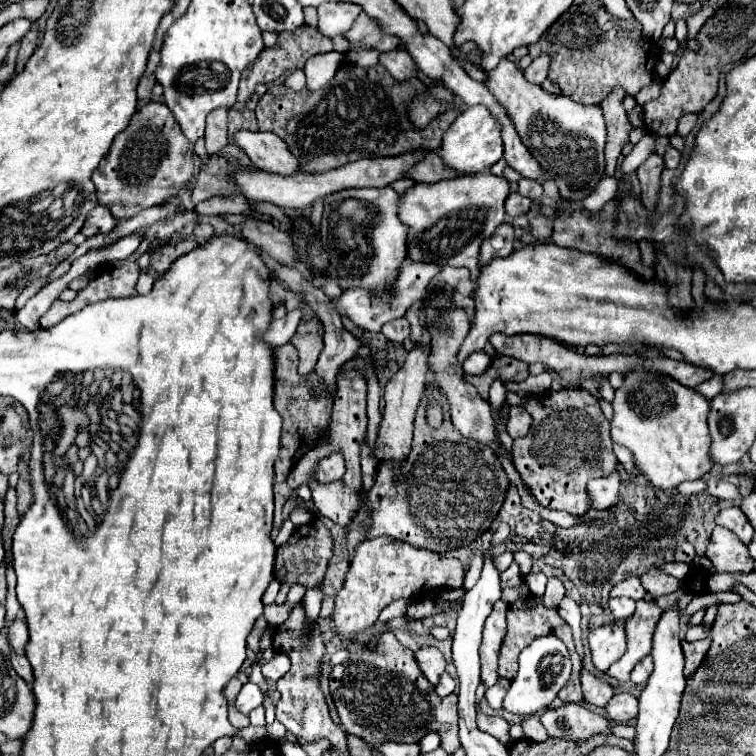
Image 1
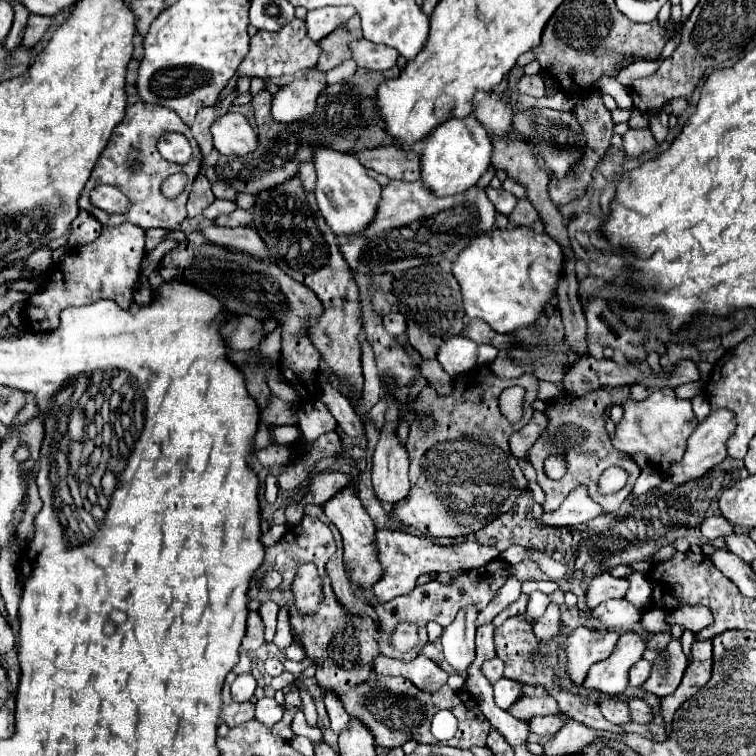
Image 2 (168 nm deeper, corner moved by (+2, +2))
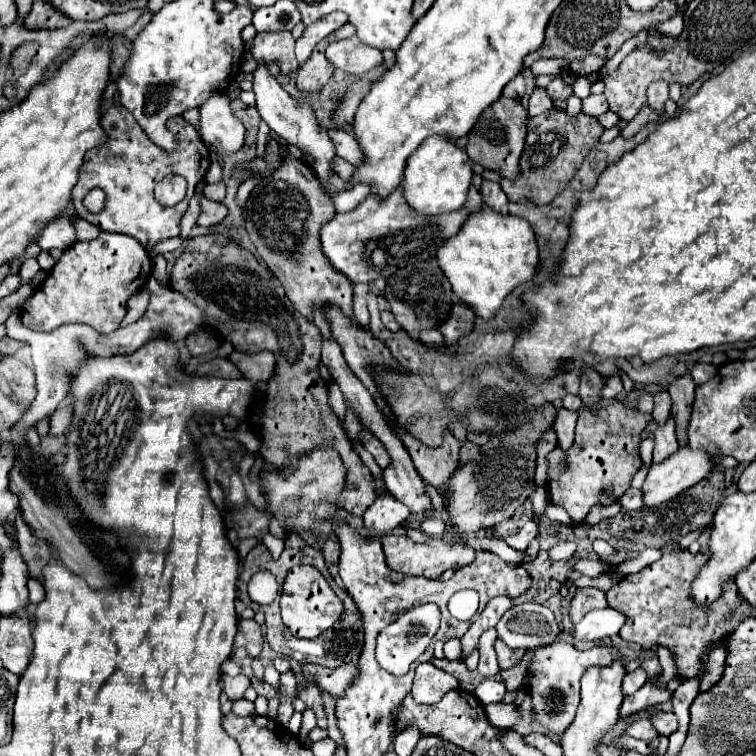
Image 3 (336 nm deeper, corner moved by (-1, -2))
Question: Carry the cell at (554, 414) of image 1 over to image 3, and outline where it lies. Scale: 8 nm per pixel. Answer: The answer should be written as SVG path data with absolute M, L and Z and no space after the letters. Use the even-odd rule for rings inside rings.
M614 401L608 409L600 409L596 415L588 411L588 417L578 417L574 445L568 451L556 447L546 457L550 503L566 509L576 523L582 523L598 501L602 501L602 505L618 501L626 493L632 477L642 465L638 445L640 433L644 431L648 421L650 415L642 415L634 409L628 409L620 401ZM564 459L570 461L570 471L566 473L560 471L560 463Z

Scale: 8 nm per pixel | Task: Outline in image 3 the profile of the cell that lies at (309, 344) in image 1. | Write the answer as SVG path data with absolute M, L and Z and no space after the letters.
M202 235L198 237L198 243L188 245L174 263L170 287L204 309L208 319L218 323L222 337L226 337L228 329L256 327L264 333L262 349L270 349L276 355L276 371L270 377L266 391L268 405L262 407L264 415L260 451L264 459L274 467L284 469L292 457L312 453L322 445L332 445L340 453L346 467L346 485L342 489L342 501L338 501L338 507L342 505L342 509L354 515L362 515L372 505L376 495L374 477L352 449L344 429L328 405L328 387L318 373L322 335L316 325L300 317L274 273L266 267L262 271L258 259L238 243L228 241L222 235Z

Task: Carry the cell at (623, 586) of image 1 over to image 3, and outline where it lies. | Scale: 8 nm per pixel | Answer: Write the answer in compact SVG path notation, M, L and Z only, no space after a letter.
M578 589L572 603L570 603L570 617L574 623L578 623L586 613L590 613L592 609L602 609L606 607L606 593L600 589Z

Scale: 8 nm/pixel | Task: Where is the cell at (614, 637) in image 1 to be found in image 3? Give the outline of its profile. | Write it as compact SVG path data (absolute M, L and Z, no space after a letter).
M556 641L548 647L536 651L530 661L530 693L534 699L534 711L540 725L548 727L552 733L562 733L576 717L580 703L580 677L590 665L608 665L612 661L612 651L606 645L594 645L590 649L576 649L572 643Z

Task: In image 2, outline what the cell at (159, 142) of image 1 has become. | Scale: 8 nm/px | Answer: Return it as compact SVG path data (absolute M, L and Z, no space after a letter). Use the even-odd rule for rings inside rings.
M137 101L129 107L125 107L125 117L123 121L115 127L101 159L97 161L87 185L83 187L83 193L79 197L79 207L85 209L87 213L95 215L95 219L101 223L101 225L121 225L121 223L133 223L141 229L151 229L151 227L177 227L183 223L183 219L187 217L187 211L185 211L185 203L187 203L187 195L189 195L189 187L193 183L193 177L199 175L199 169L201 169L201 163L203 163L203 155L199 151L199 145L197 141L193 139L191 135L191 129L187 125L183 125L183 121L171 111L171 109L163 109L159 105L147 105L143 101ZM169 131L177 131L177 133L183 133L191 145L193 145L193 151L195 151L195 157L189 159L187 165L175 165L175 163L169 163L165 161L159 151L157 151L157 141L163 133L169 133ZM177 171L185 171L187 177L189 177L189 183L187 183L187 189L177 197L177 199L167 199L161 195L161 183L177 173ZM97 185L113 185L117 187L121 193L127 195L129 203L133 205L133 213L123 213L123 215L109 215L97 207L93 207L89 203L89 191Z

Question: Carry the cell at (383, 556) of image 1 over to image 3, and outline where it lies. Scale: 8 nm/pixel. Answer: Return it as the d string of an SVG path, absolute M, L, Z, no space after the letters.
M384 535L382 537L384 555L388 557L388 567L392 571L404 573L404 575L416 575L416 577L428 577L438 579L446 569L462 569L470 563L474 563L478 549L468 547L466 543L446 543L442 539L430 539L426 543L414 543L410 537L396 537L396 535Z

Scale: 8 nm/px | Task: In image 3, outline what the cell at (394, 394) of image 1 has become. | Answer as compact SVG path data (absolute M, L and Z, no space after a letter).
M384 489L384 493L378 493L374 503L366 509L364 523L366 527L386 533L392 527L400 525L406 517L410 517L410 509L402 501L398 501L388 489Z

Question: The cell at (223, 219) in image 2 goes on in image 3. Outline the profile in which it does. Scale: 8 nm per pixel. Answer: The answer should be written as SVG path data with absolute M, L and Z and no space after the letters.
M202 199L202 213L198 217L198 225L202 227L214 227L222 223L228 215L228 207L224 203L216 203L210 199Z

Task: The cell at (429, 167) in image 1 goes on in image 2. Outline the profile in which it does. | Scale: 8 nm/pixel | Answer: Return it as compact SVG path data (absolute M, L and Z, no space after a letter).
M379 145L375 149L363 149L363 153L353 153L363 167L369 167L389 179L419 181L419 155L413 151L403 151L395 145Z

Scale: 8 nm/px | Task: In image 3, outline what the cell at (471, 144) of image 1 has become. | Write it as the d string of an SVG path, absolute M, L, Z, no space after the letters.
M434 135L434 137L428 137L424 145L418 147L418 153L414 153L414 157L410 157L400 189L404 191L406 201L414 209L418 209L418 213L440 215L440 213L456 211L466 203L468 189L474 177L472 165L474 163L470 161L468 153L460 149L452 137Z

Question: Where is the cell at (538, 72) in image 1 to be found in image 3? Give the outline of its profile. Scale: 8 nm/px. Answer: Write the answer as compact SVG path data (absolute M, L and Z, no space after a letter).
M534 87L532 95L530 95L530 105L528 105L528 115L540 115L544 111L548 111L552 107L552 99L546 95L546 91L542 87Z

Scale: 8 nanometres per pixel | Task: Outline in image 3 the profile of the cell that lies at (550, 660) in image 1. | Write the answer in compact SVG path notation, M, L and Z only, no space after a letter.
M498 677L484 679L484 681L476 687L476 691L474 691L474 695L476 695L484 705L488 705L488 703L500 703L500 701L504 699L504 693L506 693L506 685L504 685L504 681L498 679Z

